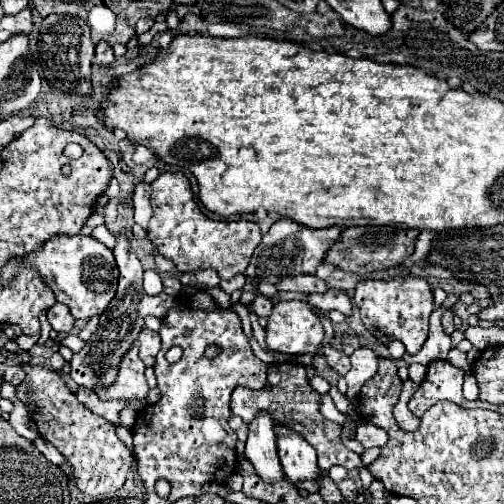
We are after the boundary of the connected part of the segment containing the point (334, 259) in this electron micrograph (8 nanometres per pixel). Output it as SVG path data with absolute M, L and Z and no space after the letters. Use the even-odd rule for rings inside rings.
M346 227L340 233L340 239L336 239L328 249L324 263L334 265L336 269L346 273L368 277L374 271L404 263L414 251L414 241L418 233L420 231L416 229L394 229L394 227Z

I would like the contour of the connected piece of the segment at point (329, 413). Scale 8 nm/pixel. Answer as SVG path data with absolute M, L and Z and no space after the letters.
M328 393L320 395L320 413L322 413L324 417L328 417L328 419L340 423L340 425L346 423L346 415L336 409L336 405L334 405L334 401L332 401L332 397L330 397Z

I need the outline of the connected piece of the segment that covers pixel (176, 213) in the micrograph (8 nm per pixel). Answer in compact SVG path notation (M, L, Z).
M160 173L152 183L150 203L154 215L148 223L148 237L156 243L158 251L172 259L178 271L194 269L214 269L224 281L234 279L238 273L244 273L254 249L262 241L260 227L252 221L216 221L206 217L194 201L190 181L184 173Z

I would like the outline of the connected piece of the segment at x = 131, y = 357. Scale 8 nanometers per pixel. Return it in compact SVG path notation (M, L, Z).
M138 347L130 351L118 363L118 375L112 385L98 385L94 391L100 399L144 399L148 385L144 379L144 363L138 357Z

